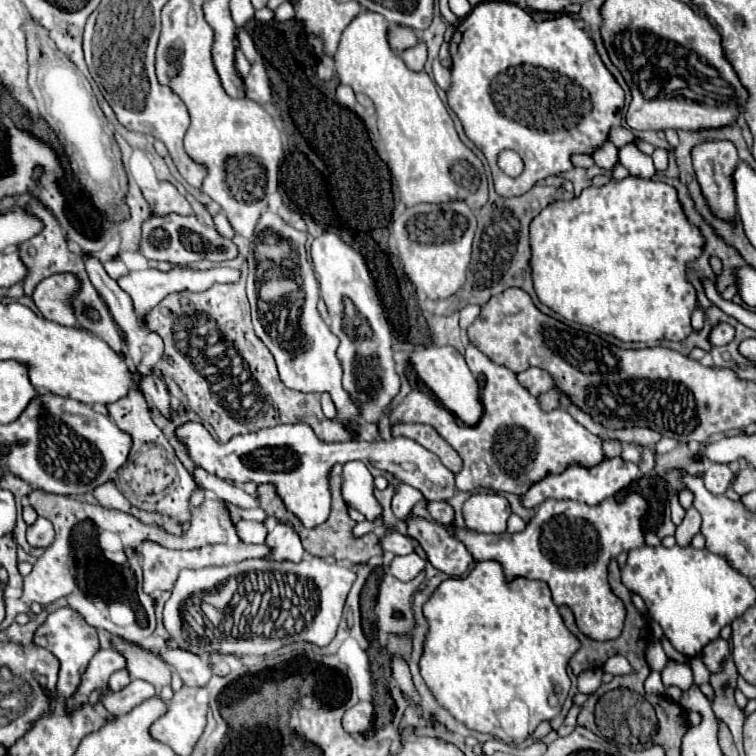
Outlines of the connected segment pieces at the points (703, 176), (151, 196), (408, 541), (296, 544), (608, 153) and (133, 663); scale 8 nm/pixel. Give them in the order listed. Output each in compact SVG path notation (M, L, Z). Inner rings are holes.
M707 142L693 150L693 168L705 198L721 218L735 216L733 172L739 164L731 142Z
M159 182L159 186L155 190L145 188L143 196L155 208L155 212L161 216L167 212L177 212L177 214L191 214L193 212L187 198L181 196L179 190L171 182Z
M393 532L393 534L389 534L389 536L383 538L383 550L385 550L385 552L393 552L393 554L397 554L397 556L409 554L409 552L413 552L417 546L419 546L419 542L417 542L415 538L407 536L407 534L403 536L403 534L399 534L399 532Z
M277 524L267 540L265 546L271 550L263 560L277 560L277 562L301 562L303 558L303 546L297 536L297 532L289 524Z
M607 142L603 148L599 148L599 152L593 152L593 160L599 168L613 170L617 164L617 148L611 142Z
M123 640L113 644L113 646L119 648L119 652L123 652L123 656L127 656L127 670L133 678L147 680L157 690L171 684L171 668L161 658L157 658L155 654L139 648L137 644L123 642Z

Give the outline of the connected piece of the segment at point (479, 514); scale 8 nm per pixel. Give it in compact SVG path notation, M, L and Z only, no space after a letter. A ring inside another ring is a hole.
M473 494L463 504L465 526L473 532L491 532L503 534L507 528L507 518L511 514L511 506L501 494Z

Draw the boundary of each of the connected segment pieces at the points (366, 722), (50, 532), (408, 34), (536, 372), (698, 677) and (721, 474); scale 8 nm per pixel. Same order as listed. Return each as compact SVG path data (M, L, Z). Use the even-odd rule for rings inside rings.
M359 702L353 708L349 708L343 716L343 728L349 734L363 734L371 728L373 722L373 704Z
M37 518L33 526L27 528L27 542L33 546L33 548L39 548L39 546L51 546L55 540L55 530L53 530L53 524L47 520L47 518Z
M391 24L389 30L387 30L387 40L389 40L389 46L395 52L401 54L401 52L405 52L407 48L413 48L419 42L419 34L413 28Z
M529 368L527 372L517 374L517 380L519 380L533 396L537 396L537 394L541 394L541 392L545 392L547 388L553 386L551 376L547 376L547 372L543 372L543 370L539 370L539 368Z
M699 656L689 658L687 664L693 672L696 684L701 685L709 681L710 672Z
M711 464L709 470L703 476L705 488L715 496L725 494L725 490L729 488L731 476L733 476L733 472L731 472L731 468L727 464Z

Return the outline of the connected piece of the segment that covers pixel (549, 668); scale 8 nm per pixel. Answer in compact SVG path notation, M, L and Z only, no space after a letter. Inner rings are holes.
M483 560L467 576L443 580L423 604L423 616L429 622L429 630L419 660L421 676L435 700L469 730L491 734L507 744L521 744L539 722L551 720L561 712L571 688L567 664L579 650L579 640L567 630L545 582L523 576L509 580L499 562ZM553 682L561 686L559 696L553 694Z

